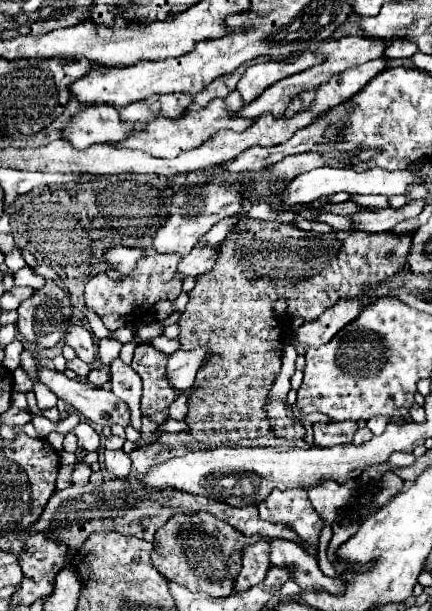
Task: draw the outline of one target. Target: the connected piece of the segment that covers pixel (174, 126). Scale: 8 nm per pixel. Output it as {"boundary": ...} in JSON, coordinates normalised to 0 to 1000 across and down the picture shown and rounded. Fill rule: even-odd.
{"boundary":[[[495,162],[486,165],[477,175],[468,175],[454,185],[435,185],[421,195],[394,198],[380,191],[356,195],[352,201],[338,205],[333,214],[324,214],[324,224],[301,224],[296,231],[306,231],[301,237],[329,234],[329,244],[356,257],[407,257],[426,247],[440,247],[449,241],[458,241],[463,234],[472,234],[472,227],[486,227],[486,221],[514,214],[514,211],[537,211],[537,214],[565,214],[569,208],[579,208],[593,195],[565,195],[565,191],[546,191],[537,182],[523,178],[519,162]]]}

